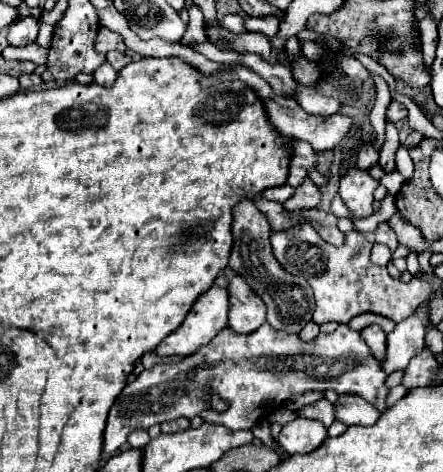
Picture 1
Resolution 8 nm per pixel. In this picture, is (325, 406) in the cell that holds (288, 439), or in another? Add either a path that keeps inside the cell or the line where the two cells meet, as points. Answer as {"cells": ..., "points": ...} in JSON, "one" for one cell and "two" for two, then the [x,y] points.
{"cells":"two","points":[[298,417],[308,418],[311,420],[318,420],[319,422],[322,422],[323,426],[325,426],[325,428],[327,429]]}

